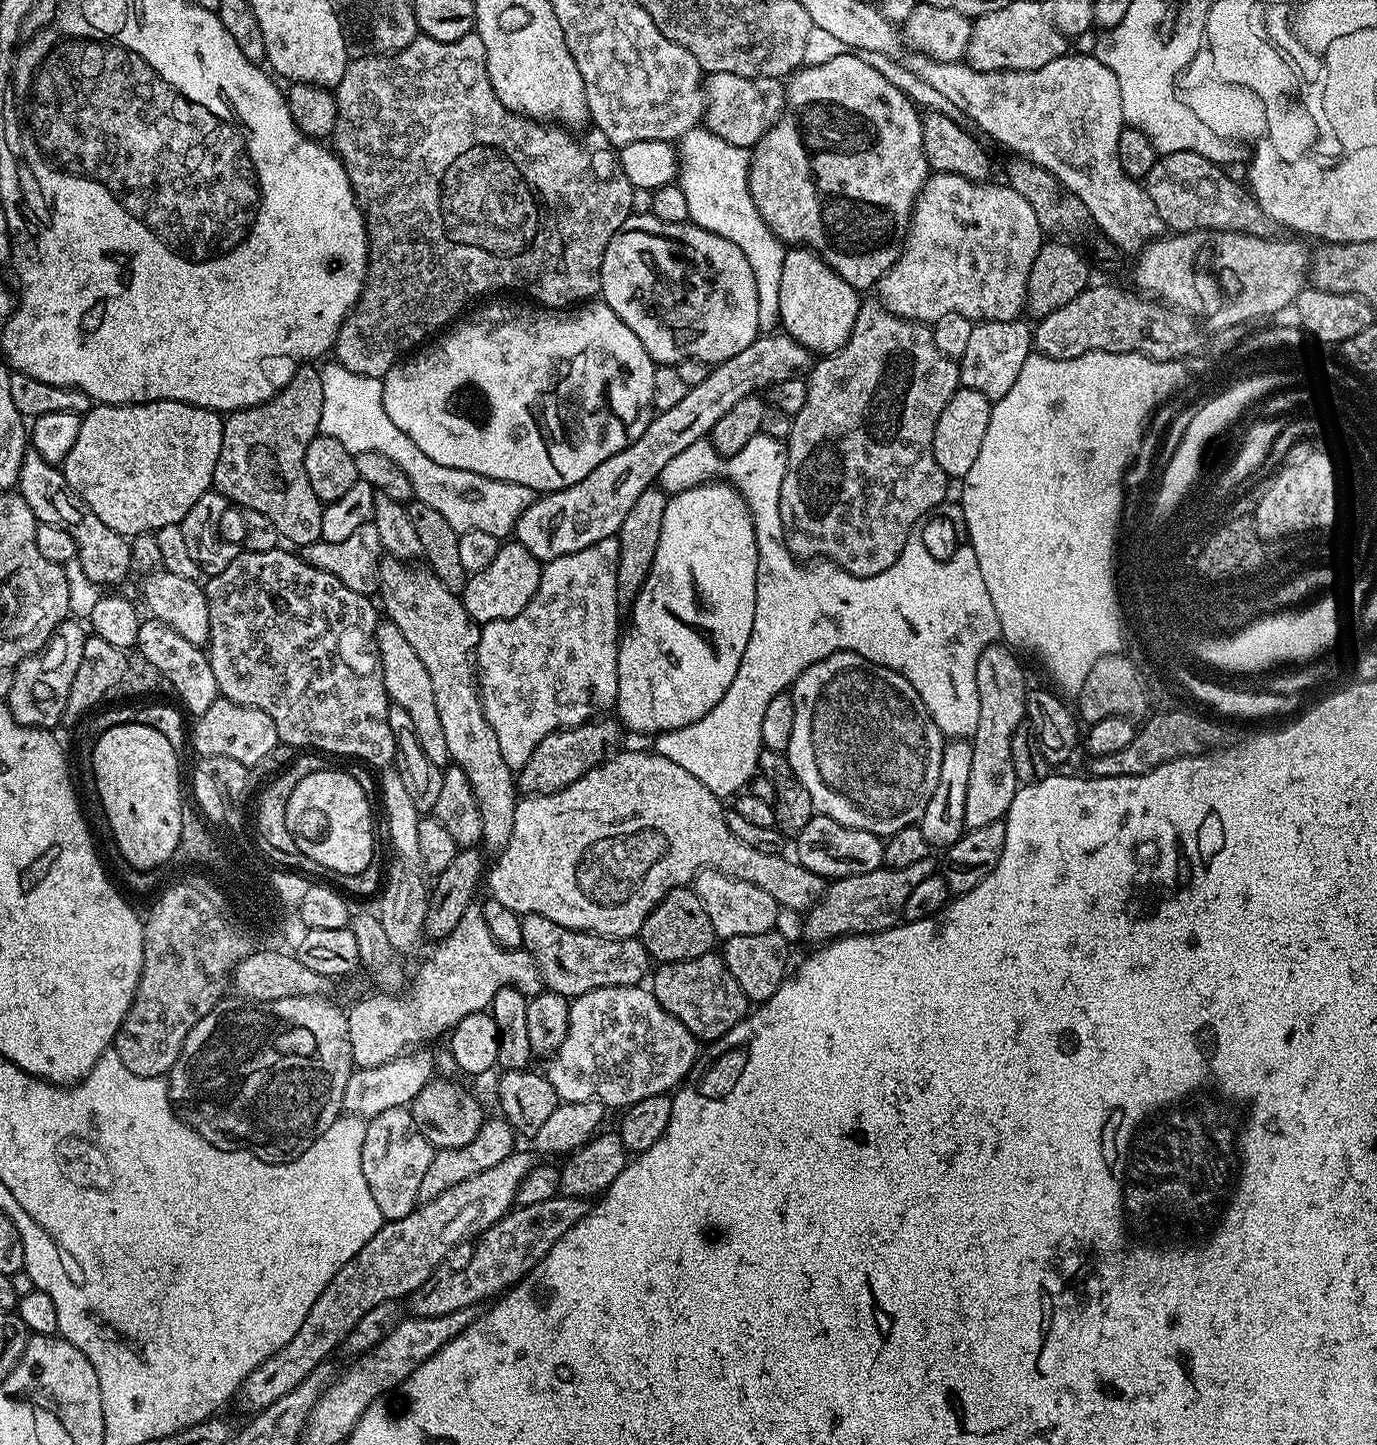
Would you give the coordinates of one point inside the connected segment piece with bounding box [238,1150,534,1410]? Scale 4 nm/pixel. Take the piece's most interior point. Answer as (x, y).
(406, 1251)

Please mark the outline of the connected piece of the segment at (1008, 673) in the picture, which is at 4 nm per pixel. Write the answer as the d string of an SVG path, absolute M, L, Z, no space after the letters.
M997 642L987 644L978 658L978 730L970 740L972 765L966 796L965 829L1004 820L1010 802L1014 802L1018 777L1012 757L1012 739L1025 723L1030 691L1030 685L1024 681L1024 668L1015 654L1007 643Z

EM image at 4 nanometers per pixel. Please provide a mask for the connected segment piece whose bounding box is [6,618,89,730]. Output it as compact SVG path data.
M65 618L59 626L55 628L55 630L52 631L52 636L47 640L47 642L44 643L43 648L40 649L39 652L34 653L32 656L27 656L26 659L24 659L23 662L20 664L17 664L14 671L14 686L10 690L10 694L6 698L6 703L8 705L8 708L11 709L15 715L17 716L17 719L28 723L32 727L37 728L47 728L49 730L55 729L55 724L58 725L63 721L64 719L64 711L66 710L66 698L70 698L70 686L74 686L74 674L78 674L78 665L82 662L82 650L86 646L86 642L88 641L89 633L86 631L85 625L84 628L79 619L76 618Z

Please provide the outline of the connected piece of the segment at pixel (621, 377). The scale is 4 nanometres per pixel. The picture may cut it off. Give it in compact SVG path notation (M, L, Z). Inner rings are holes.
M584 302L566 308L528 304L496 304L492 308L492 321L489 324L457 323L436 338L441 340L433 339L407 358L401 359L382 378L382 406L386 414L390 414L390 422L394 422L402 434L409 436L414 446L426 454L426 458L434 458L438 466L450 466L454 470L466 470L486 478L514 482L532 489L533 493L547 494L569 488L574 482L582 482L590 470L606 462L606 458L618 454L620 449L643 434L645 424L649 424L654 415L651 402L657 365L642 342L638 342L634 330L630 330L630 326L626 326L626 322L622 322L622 318L618 318L618 314L614 314L614 310L606 303Z

